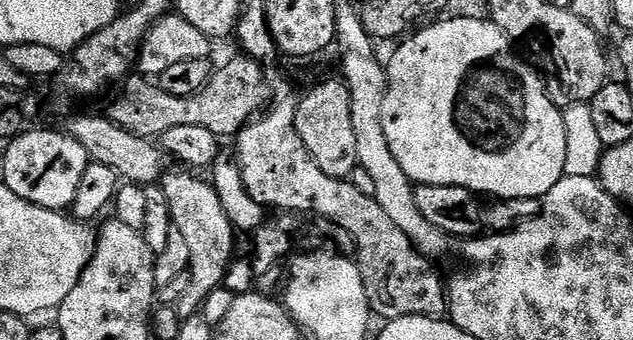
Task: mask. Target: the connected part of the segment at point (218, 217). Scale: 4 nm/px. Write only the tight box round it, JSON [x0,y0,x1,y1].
[160,169,238,321]

